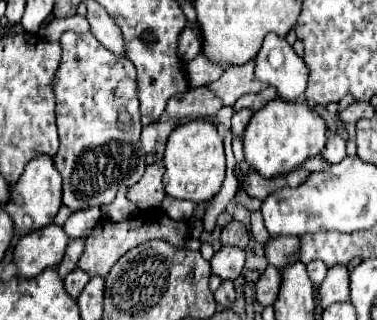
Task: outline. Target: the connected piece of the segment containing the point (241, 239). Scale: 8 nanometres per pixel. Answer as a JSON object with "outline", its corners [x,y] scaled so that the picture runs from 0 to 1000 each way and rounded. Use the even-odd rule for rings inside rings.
{"outline":[[[613,691],[586,716],[586,759],[592,766],[629,766],[639,778],[655,772],[660,759],[660,728],[655,709],[634,691]]]}

